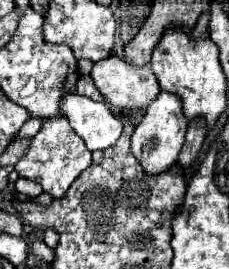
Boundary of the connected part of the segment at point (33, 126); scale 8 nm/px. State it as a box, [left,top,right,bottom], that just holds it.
[16,119,44,139]

